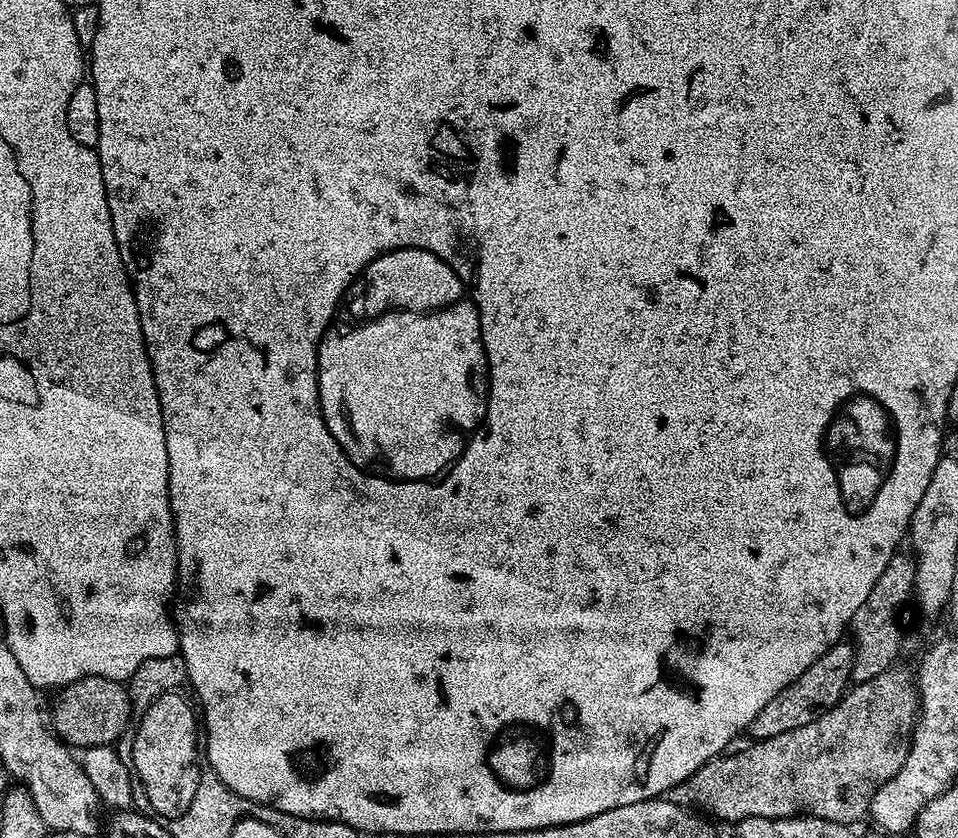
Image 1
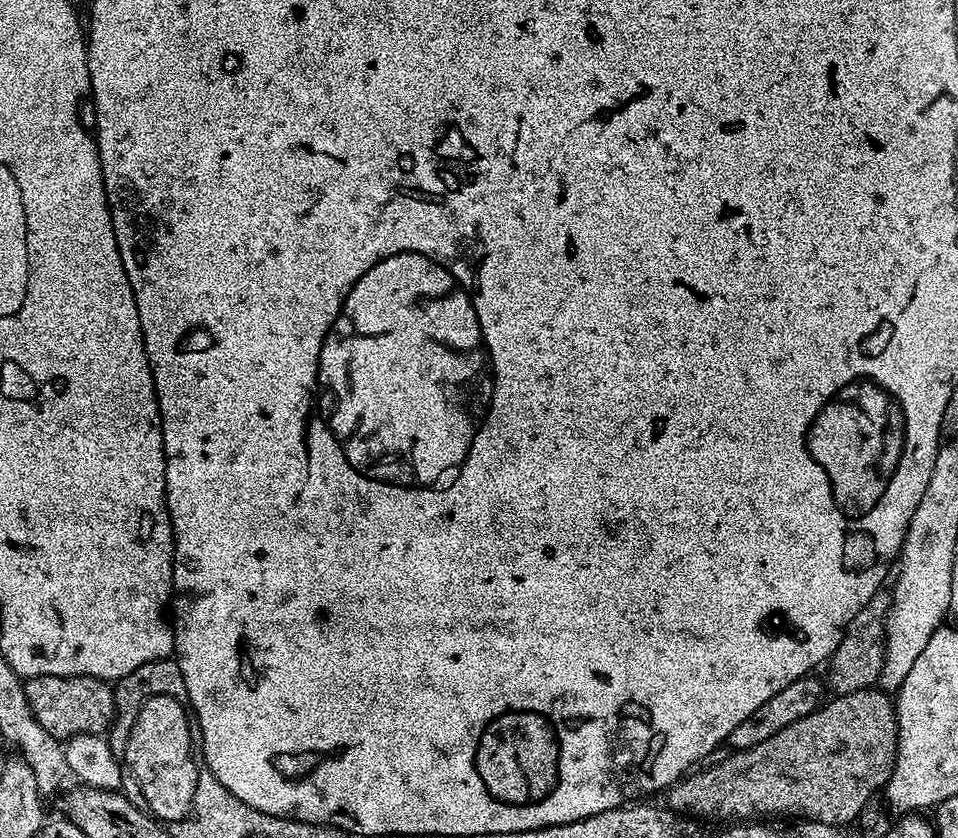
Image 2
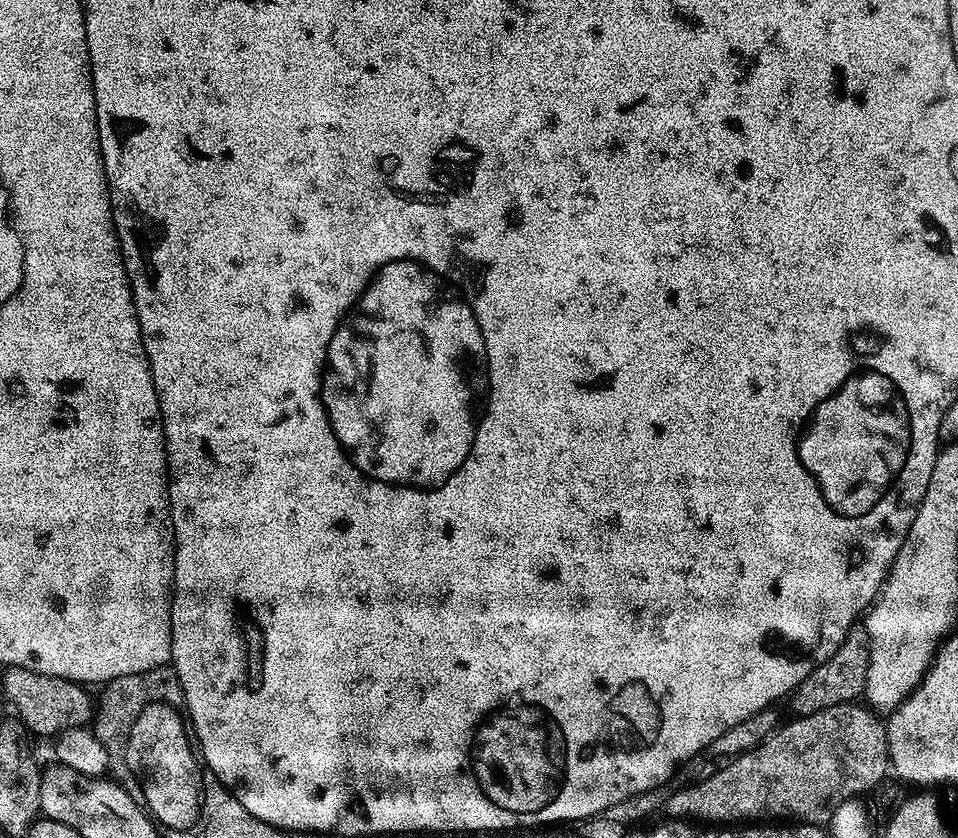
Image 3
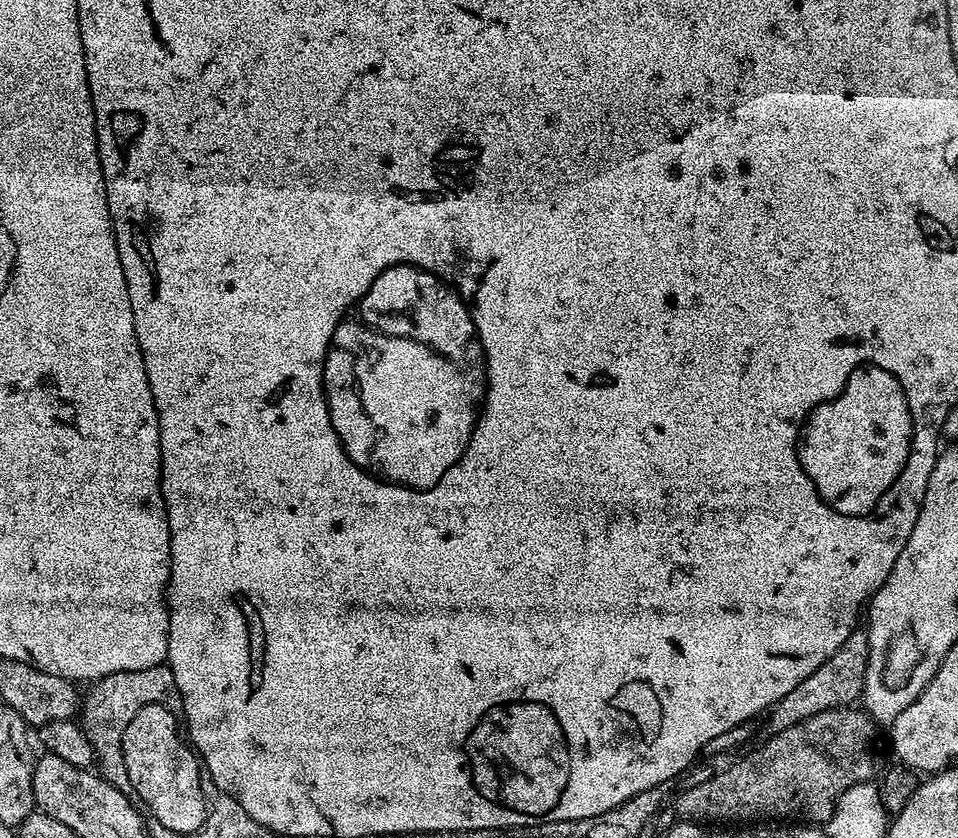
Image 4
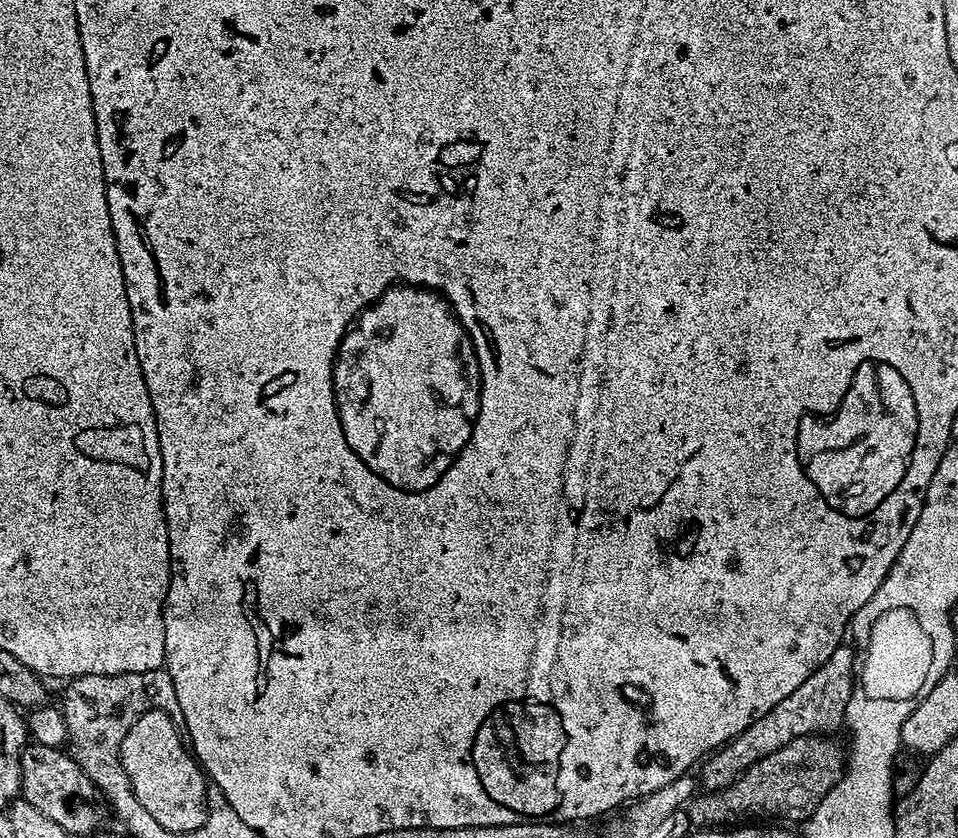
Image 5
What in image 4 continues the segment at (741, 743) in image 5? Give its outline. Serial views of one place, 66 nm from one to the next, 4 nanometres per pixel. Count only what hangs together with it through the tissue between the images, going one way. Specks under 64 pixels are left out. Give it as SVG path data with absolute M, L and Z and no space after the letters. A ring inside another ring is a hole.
M854 630L810 678L798 682L786 698L773 704L770 715L767 717L769 729L772 732L781 732L806 718L814 718L814 714L822 714L822 710L834 710L835 708L846 708L855 705L861 699L864 690L864 676L868 672L868 633L864 630Z

